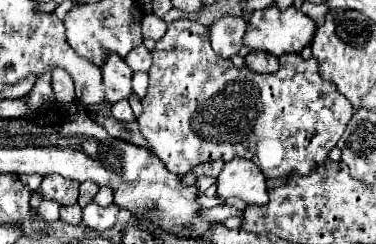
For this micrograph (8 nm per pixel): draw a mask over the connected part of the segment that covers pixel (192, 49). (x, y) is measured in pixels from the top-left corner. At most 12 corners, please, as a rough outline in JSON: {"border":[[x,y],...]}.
{"border":[[173,21],[139,127],[165,167],[319,167],[353,107],[283,55],[259,75]]}

